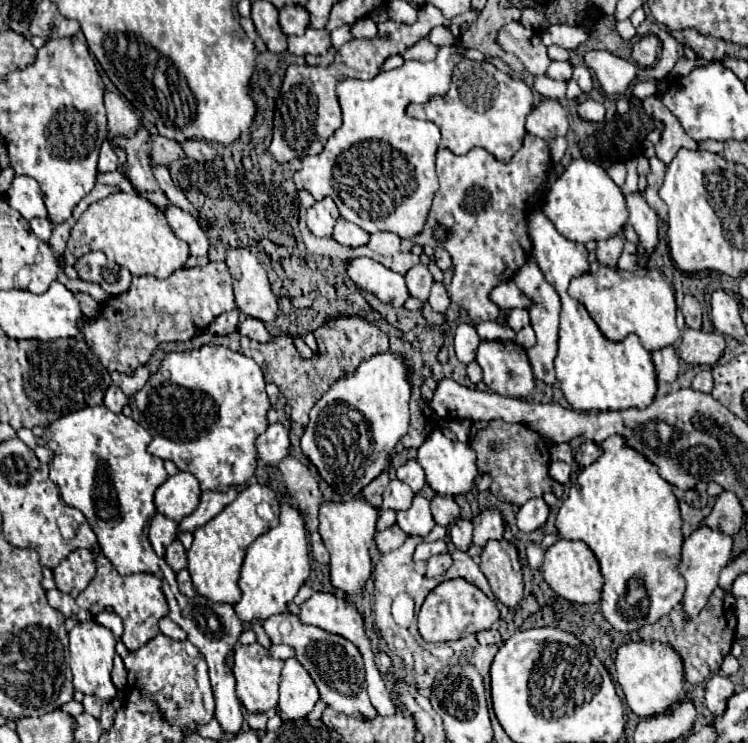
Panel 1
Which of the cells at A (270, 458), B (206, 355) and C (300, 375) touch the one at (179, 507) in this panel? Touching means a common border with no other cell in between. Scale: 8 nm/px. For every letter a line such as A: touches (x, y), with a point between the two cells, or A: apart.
A: apart
B: touches (195, 476)
C: apart

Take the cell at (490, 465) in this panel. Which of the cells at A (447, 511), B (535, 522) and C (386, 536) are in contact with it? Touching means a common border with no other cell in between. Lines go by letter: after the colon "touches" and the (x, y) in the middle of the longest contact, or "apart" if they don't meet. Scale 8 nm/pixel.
A: apart
B: touches (527, 501)
C: apart

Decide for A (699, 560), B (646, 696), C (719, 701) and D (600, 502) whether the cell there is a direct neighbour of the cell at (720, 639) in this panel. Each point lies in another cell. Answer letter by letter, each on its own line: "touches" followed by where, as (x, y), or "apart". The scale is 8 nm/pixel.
A: touches (701, 609)
B: touches (675, 650)
C: touches (711, 675)
D: touches (649, 623)

